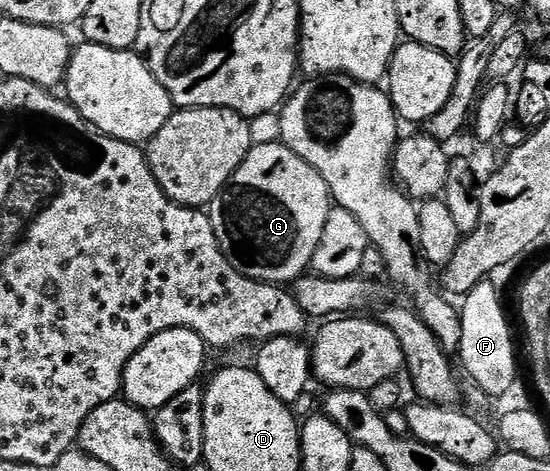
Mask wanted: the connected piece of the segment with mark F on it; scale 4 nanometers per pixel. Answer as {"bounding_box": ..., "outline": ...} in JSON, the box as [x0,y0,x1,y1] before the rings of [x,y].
{"bounding_box":[458,279,518,396],"outline":[[[484,279],[463,297],[460,306],[462,340],[458,357],[469,376],[490,396],[502,396],[514,386],[518,376],[516,350],[500,294],[491,279]]]}

